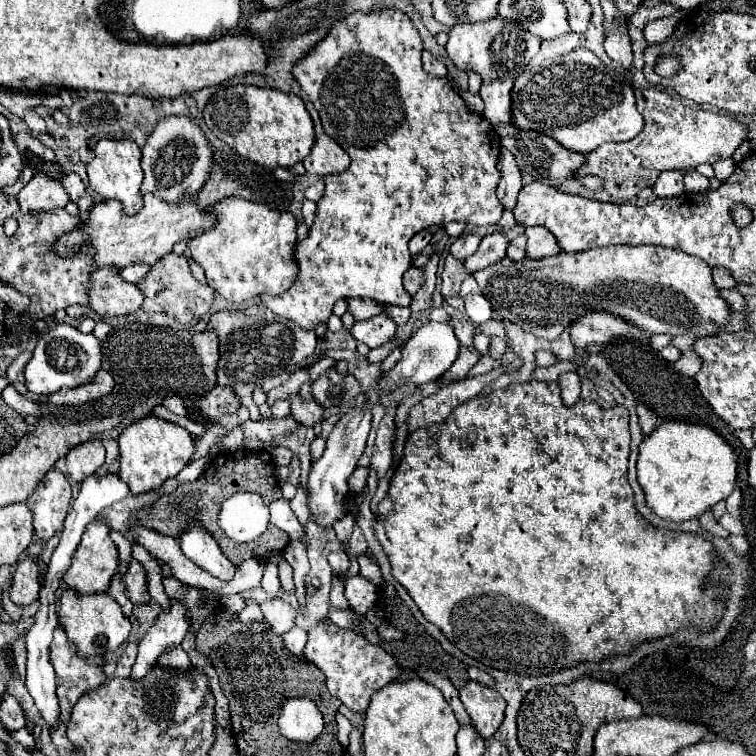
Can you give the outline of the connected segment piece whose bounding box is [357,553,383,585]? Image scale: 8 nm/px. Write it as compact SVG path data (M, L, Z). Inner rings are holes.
M367 553L357 555L357 563L359 563L359 573L361 573L361 577L367 577L367 581L371 581L371 583L375 583L375 585L381 585L381 583L383 583L383 577L381 577L379 567L375 565L375 561L371 561L371 559L367 557Z

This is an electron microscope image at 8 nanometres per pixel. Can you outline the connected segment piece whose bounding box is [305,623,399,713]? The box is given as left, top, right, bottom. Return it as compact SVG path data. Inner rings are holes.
M317 623L317 627L309 631L305 657L325 673L329 693L355 713L365 713L371 695L399 675L399 667L393 655L381 649L380 645L373 645L367 639L353 635L351 631L345 631L337 625L325 629L321 623Z

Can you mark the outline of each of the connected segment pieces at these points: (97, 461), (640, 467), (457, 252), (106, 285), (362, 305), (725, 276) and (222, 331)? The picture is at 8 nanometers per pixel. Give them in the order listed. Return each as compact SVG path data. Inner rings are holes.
M87 441L71 449L65 461L67 461L67 475L73 481L81 483L85 477L93 475L95 469L105 461L105 447L101 441Z
M665 421L661 423L651 435L643 439L639 445L639 459L637 459L637 481L645 493L647 507L661 519L683 523L693 517L701 517L719 501L727 499L733 493L735 479L737 479L737 465L733 449L709 427L705 425L689 425L679 421Z
M467 233L467 235L459 237L459 239L455 239L455 243L449 247L449 253L451 253L455 259L465 261L467 257L471 257L471 255L477 251L479 243L481 243L481 237L479 237L479 235Z
M111 267L95 269L89 277L89 301L87 307L101 317L131 315L139 311L143 295L133 283L121 281L119 271Z
M349 299L349 313L355 317L355 321L371 319L383 311L381 303L375 301L365 301L365 299Z
M713 267L713 281L715 281L715 285L719 289L735 289L737 287L731 273L727 269L723 269L723 267Z
M263 305L249 307L243 311L217 311L211 315L209 325L219 337L219 365L217 365L217 385L233 387L241 405L251 411L251 419L259 417L259 407L253 403L251 393L255 387L263 385L265 379L275 377L287 369L293 369L305 357L313 355L317 337L313 331L305 331L293 321L273 315ZM255 335L263 335L267 341L255 341Z

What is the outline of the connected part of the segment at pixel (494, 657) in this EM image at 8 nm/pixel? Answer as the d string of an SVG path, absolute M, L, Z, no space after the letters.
M555 381L513 383L505 389L491 391L489 395L467 399L453 409L443 423L417 429L407 437L403 457L391 479L391 489L377 507L373 533L391 563L393 577L407 589L425 619L439 627L465 655L483 663L493 663L493 669L505 669L519 675L551 673L579 661L601 661L615 653L627 653L627 649L639 645L647 637L671 635L685 623L709 629L721 617L723 605L719 599L725 595L719 587L703 587L703 577L707 577L717 559L715 549L703 535L655 529L637 515L633 491L627 483L629 443L629 411L623 405L603 409L595 401L579 399L573 407L565 407Z

